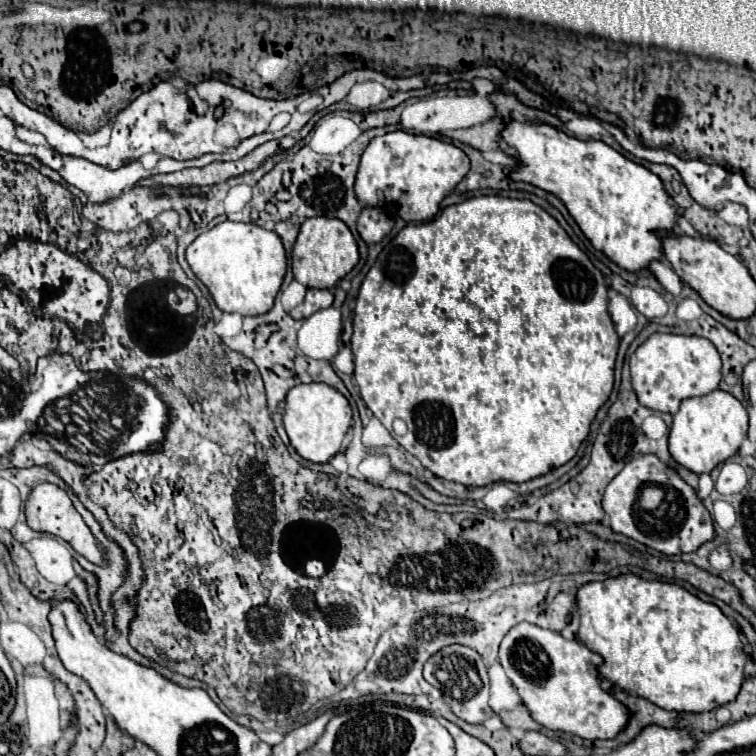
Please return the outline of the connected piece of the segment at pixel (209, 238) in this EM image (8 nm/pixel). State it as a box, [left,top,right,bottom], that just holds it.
[186,220,286,316]

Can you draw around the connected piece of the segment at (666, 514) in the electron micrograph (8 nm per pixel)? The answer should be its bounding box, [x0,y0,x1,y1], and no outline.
[602,454,716,556]

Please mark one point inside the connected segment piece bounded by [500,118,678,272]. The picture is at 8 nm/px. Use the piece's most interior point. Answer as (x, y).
(622, 208)

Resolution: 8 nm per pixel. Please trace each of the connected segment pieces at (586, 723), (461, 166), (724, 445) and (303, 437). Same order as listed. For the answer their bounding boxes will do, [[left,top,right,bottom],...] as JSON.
[[498,622,630,740],[356,130,468,222],[670,388,748,474],[284,382,352,464]]

